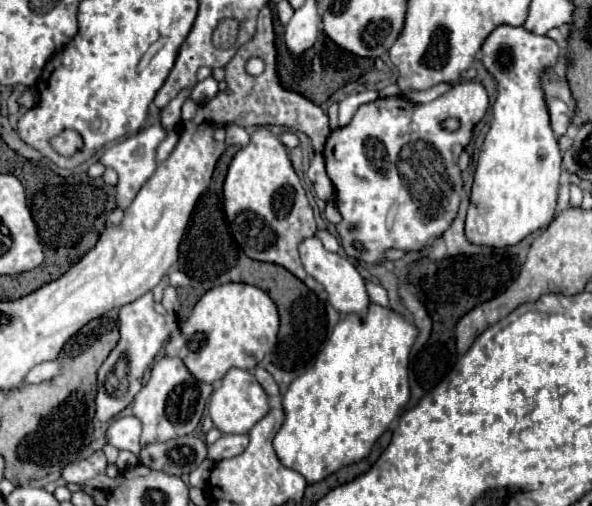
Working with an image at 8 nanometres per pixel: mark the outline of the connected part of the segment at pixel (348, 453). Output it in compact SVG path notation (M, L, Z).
M369 305L369 317L365 321L355 315L341 317L333 335L329 335L324 347L315 361L315 365L297 377L287 393L283 395L283 425L273 439L275 453L279 461L305 477L309 485L323 481L331 473L339 471L345 465L353 465L363 461L373 443L389 429L391 421L399 415L399 411L409 401L409 351L417 339L417 329L413 323L405 321L391 309L383 309L379 305Z

